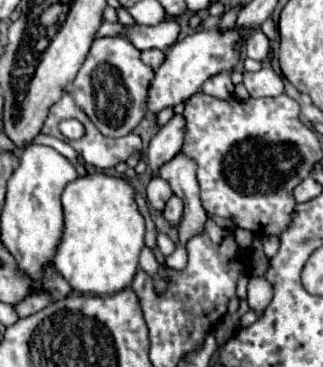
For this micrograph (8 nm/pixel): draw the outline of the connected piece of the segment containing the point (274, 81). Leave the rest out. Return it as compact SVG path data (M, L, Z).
M263 67L255 73L245 71L243 85L251 97L277 97L283 93L283 81L271 67Z

